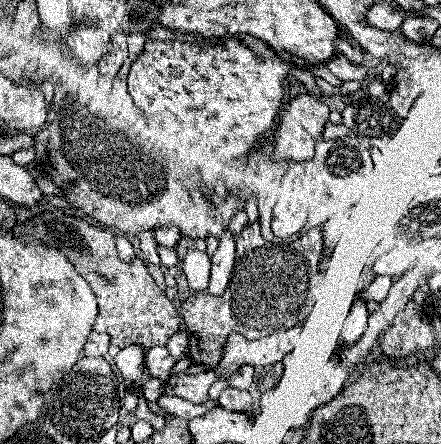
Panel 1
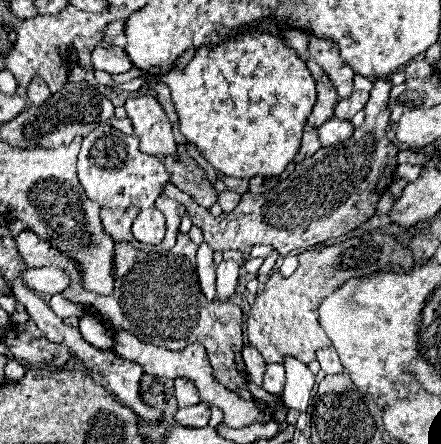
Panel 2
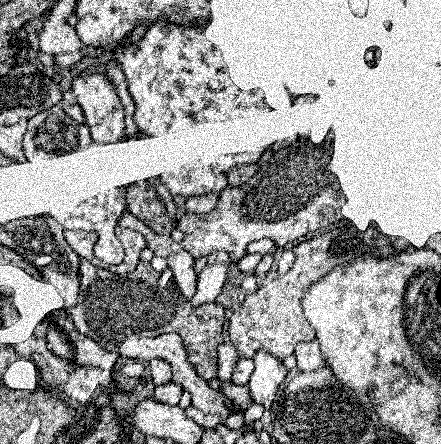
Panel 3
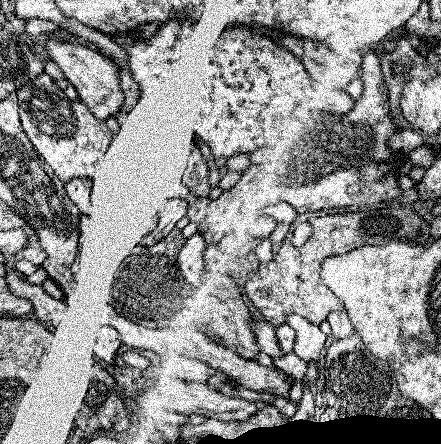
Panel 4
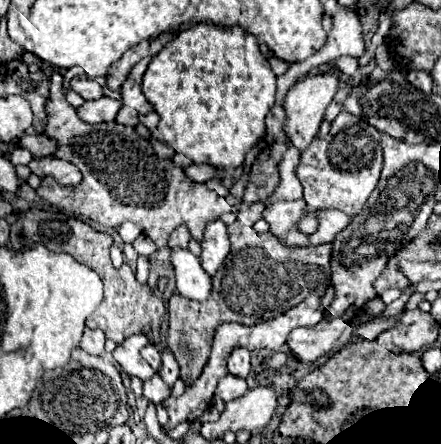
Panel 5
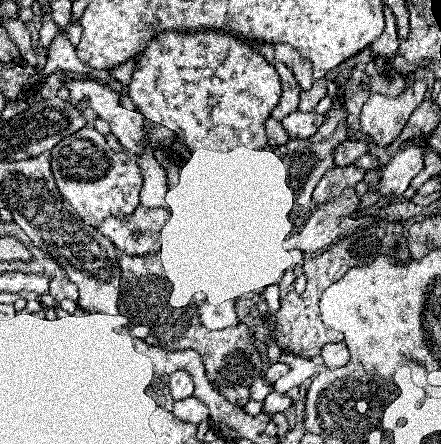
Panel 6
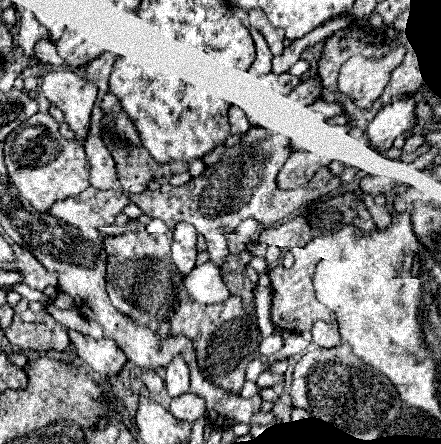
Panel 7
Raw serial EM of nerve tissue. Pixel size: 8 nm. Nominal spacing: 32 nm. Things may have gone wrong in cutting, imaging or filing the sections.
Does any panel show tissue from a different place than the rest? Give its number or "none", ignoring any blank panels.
none

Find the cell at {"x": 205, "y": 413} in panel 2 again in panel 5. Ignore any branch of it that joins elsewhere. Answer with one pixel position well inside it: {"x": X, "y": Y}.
{"x": 229, "y": 389}

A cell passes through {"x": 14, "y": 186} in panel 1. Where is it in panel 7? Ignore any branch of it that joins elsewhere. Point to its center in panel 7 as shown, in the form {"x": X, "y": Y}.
{"x": 394, "y": 119}

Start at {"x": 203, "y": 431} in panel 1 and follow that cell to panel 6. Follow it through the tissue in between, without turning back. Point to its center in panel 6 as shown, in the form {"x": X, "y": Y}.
{"x": 159, "y": 427}

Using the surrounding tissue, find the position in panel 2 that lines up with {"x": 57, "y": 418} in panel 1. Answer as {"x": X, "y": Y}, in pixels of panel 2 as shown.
{"x": 368, "y": 433}

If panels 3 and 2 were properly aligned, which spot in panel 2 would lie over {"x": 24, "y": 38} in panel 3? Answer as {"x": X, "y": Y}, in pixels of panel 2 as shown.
{"x": 74, "y": 53}

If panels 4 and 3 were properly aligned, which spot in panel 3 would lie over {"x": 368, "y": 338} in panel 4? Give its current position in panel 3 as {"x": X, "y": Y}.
{"x": 342, "y": 368}

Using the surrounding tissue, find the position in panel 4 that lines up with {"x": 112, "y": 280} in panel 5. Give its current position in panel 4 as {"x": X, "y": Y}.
{"x": 304, "y": 261}

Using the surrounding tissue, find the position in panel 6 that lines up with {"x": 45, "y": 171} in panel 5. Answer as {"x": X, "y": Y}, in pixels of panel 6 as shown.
{"x": 349, "y": 181}

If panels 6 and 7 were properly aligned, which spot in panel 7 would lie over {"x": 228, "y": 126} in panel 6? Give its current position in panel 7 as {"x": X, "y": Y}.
{"x": 196, "y": 114}

